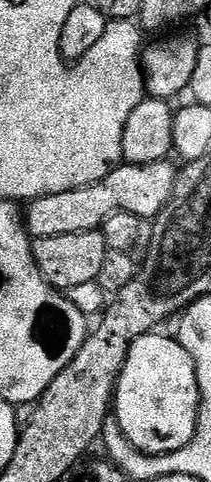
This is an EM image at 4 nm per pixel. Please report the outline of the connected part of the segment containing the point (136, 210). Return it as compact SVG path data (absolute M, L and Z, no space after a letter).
M165 160L137 166L121 164L93 186L33 198L26 206L26 229L33 239L38 239L46 236L70 236L70 232L100 230L107 218L118 212L130 212L142 220L155 220L168 207L168 201L176 193L178 170L170 163L171 161Z

